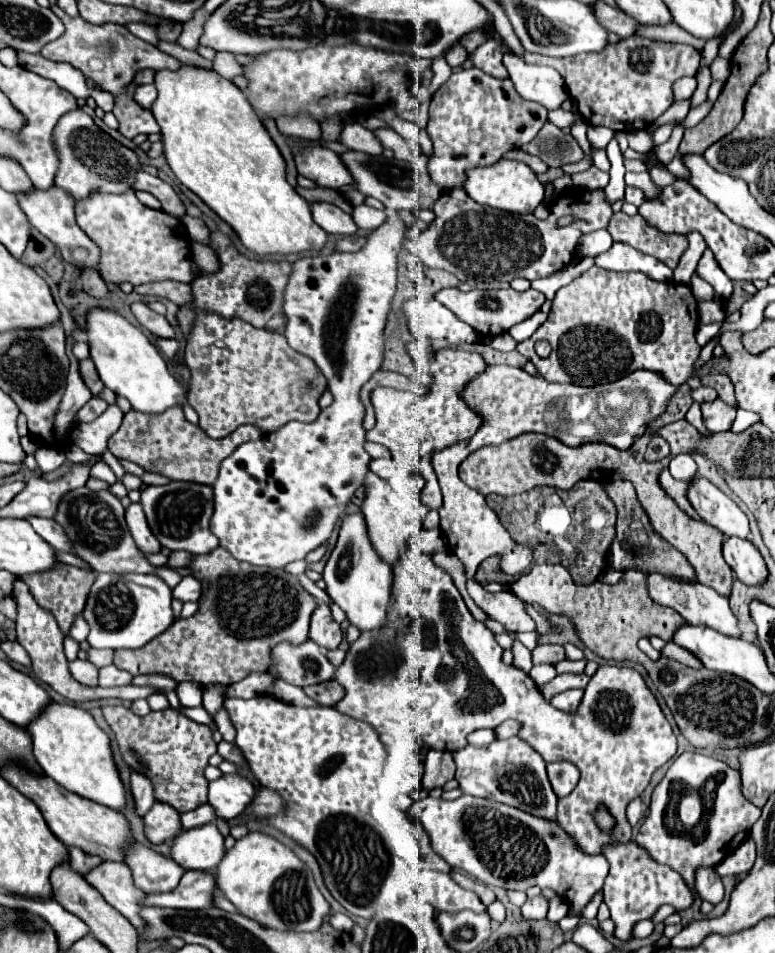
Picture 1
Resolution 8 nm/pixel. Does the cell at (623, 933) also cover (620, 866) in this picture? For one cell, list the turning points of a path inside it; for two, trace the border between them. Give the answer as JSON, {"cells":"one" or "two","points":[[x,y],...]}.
{"cells":"one","points":[[619,899]]}

